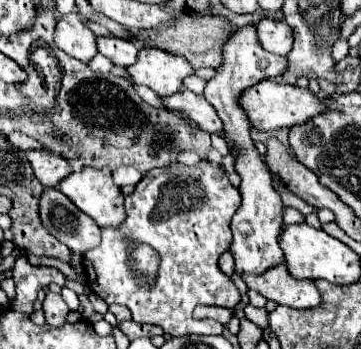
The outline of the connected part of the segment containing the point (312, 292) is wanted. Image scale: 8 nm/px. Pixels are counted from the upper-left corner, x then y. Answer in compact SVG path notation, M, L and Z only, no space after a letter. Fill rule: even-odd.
M277 265L261 275L243 275L243 281L249 289L259 291L261 295L271 295L271 299L279 305L295 307L295 309L313 309L319 307L321 295L313 281L297 281L287 273L285 265Z

